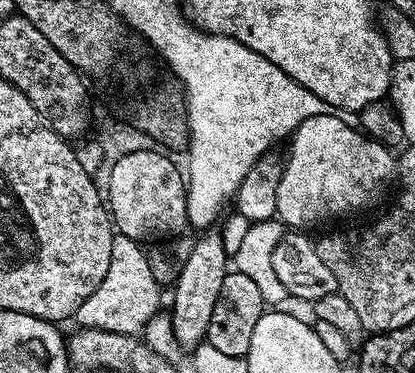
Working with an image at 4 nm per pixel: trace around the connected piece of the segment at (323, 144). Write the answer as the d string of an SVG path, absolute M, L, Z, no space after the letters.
M308 114L307 120L289 139L291 148L277 185L275 214L291 229L307 229L303 227L373 206L397 175L396 156L390 155L384 144L358 126L350 127L342 114L327 114L331 115Z

